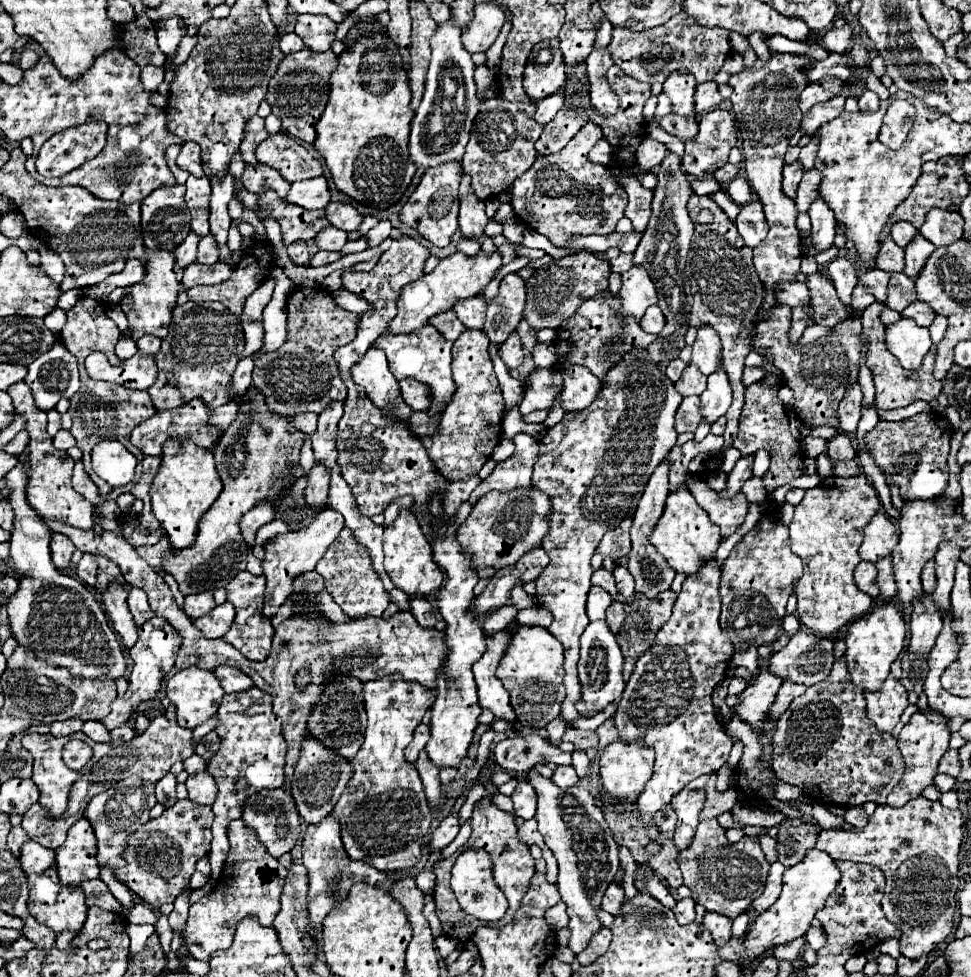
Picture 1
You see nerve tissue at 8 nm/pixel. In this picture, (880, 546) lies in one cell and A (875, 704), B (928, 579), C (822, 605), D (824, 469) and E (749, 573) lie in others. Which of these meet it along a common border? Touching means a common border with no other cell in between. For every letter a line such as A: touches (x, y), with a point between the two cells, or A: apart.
A: apart
B: apart
C: touches (863, 536)
D: apart
E: apart

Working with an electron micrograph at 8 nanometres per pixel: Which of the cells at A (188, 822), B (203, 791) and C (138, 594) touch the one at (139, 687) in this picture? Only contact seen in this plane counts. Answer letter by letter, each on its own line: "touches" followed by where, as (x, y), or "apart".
A: apart
B: apart
C: touches (145, 621)

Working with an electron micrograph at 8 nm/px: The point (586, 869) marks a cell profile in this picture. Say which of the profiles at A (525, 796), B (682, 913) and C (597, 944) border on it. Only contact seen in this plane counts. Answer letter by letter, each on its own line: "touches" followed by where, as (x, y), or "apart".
A: touches (536, 797)
B: apart
C: touches (589, 940)

